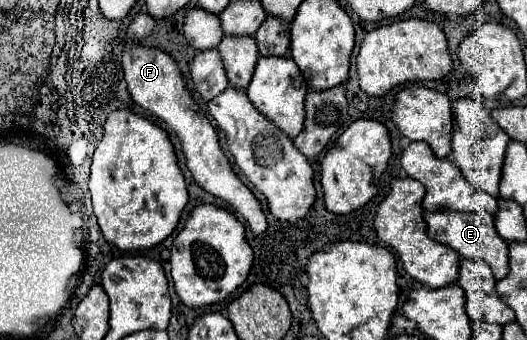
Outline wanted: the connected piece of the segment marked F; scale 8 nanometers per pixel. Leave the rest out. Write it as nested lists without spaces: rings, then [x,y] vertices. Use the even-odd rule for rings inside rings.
[[[136,46],[122,54],[122,70],[124,70],[124,78],[128,82],[128,92],[130,92],[132,100],[138,106],[142,106],[144,110],[148,110],[152,116],[166,122],[176,132],[176,136],[182,144],[182,152],[186,156],[186,166],[192,172],[194,182],[200,188],[204,188],[206,192],[214,194],[216,198],[222,198],[238,214],[242,214],[254,236],[262,234],[266,230],[266,218],[260,210],[260,204],[258,204],[256,196],[240,182],[240,178],[230,168],[228,158],[220,150],[216,130],[212,128],[210,120],[204,114],[200,114],[198,104],[192,100],[190,92],[184,86],[184,78],[180,74],[176,62],[158,48]]]

